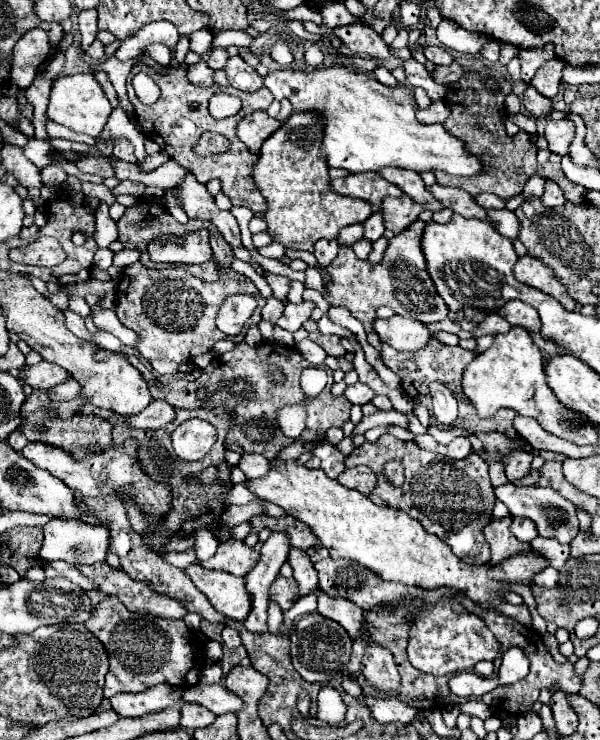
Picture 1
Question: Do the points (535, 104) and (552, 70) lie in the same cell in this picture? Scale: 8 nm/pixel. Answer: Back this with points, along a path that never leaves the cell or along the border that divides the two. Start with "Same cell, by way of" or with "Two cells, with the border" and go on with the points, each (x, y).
Two cells, with the border (530, 83), (542, 96), (552, 99)

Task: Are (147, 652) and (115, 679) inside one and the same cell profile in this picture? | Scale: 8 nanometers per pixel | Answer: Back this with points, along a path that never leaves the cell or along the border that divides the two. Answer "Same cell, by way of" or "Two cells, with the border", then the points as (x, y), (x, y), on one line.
Same cell, by way of (120, 687), (114, 682)

